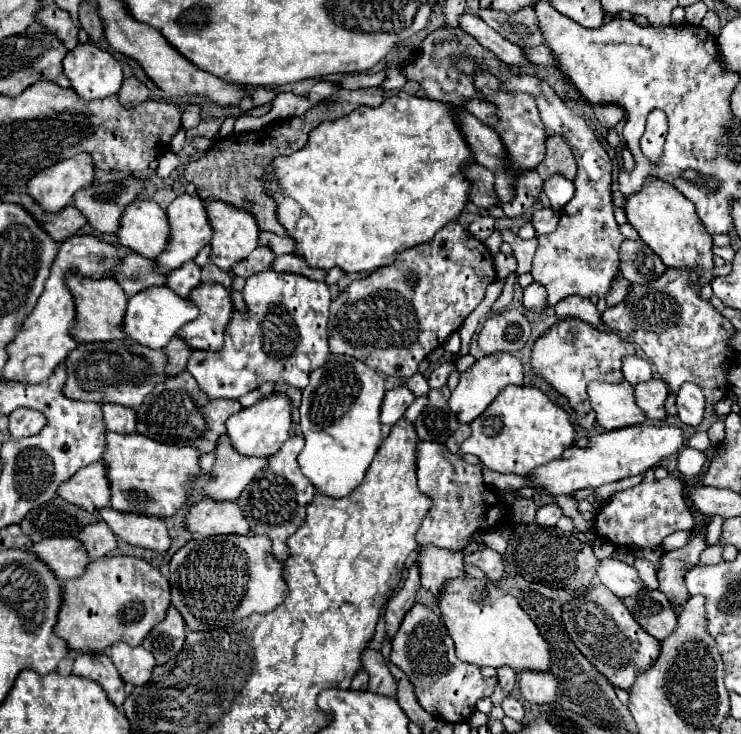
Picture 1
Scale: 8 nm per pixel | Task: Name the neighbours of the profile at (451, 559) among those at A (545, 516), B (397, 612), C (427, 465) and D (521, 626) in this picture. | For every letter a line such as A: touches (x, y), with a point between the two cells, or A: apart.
A: apart
B: touches (419, 573)
C: touches (441, 547)
D: touches (449, 580)

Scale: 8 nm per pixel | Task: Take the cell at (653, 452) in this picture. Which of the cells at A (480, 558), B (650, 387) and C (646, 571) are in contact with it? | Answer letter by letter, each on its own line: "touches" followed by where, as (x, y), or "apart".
A: apart
B: touches (655, 420)
C: apart

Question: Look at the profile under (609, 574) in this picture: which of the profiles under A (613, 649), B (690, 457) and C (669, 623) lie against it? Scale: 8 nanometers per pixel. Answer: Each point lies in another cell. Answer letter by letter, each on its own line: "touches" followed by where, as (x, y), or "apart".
A: touches (609, 590)
B: apart
C: touches (636, 593)

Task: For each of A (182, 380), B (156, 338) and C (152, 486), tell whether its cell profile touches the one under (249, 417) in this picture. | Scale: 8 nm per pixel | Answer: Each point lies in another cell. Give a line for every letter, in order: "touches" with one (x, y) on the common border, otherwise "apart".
A: touches (228, 417)
B: apart
C: apart

